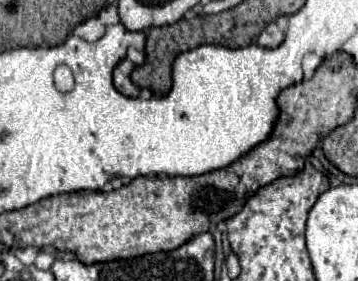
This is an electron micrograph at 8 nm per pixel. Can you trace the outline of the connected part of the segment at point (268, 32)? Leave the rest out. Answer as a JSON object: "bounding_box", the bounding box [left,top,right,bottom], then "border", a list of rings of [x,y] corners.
{"bounding_box":[257,22,283,48],"border":[[[275,22],[267,24],[267,26],[263,28],[259,40],[257,40],[257,44],[259,44],[261,48],[277,48],[281,42],[283,42],[283,32],[277,28]]]}

